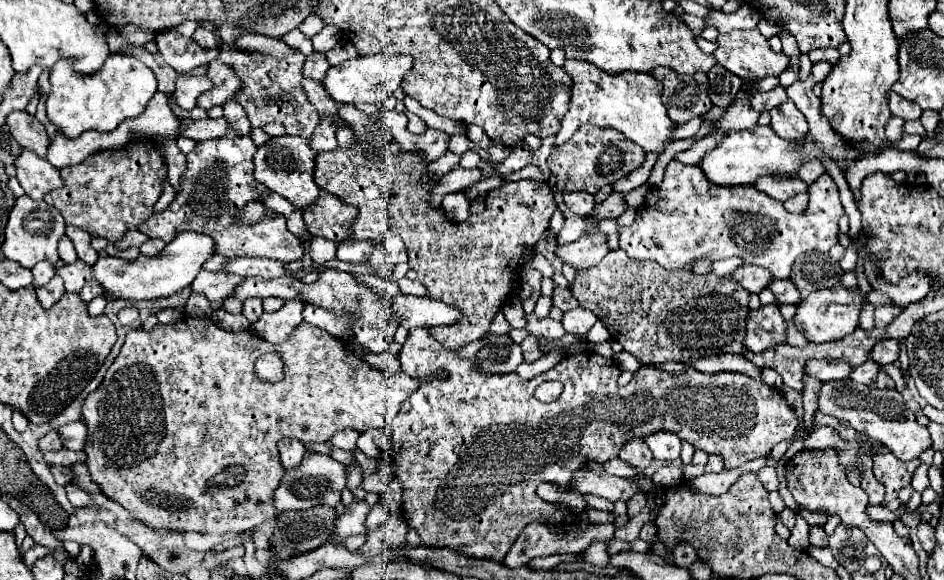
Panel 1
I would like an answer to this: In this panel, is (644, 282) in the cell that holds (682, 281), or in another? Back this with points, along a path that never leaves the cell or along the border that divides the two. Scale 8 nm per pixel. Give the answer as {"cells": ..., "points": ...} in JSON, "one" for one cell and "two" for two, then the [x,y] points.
{"cells":"one","points":[[663,273]]}

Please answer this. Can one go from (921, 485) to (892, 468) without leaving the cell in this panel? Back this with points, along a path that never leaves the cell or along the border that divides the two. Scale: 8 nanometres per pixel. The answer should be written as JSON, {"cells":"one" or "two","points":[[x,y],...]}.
{"cells":"two","points":[[910,485],[912,476],[921,463]]}

